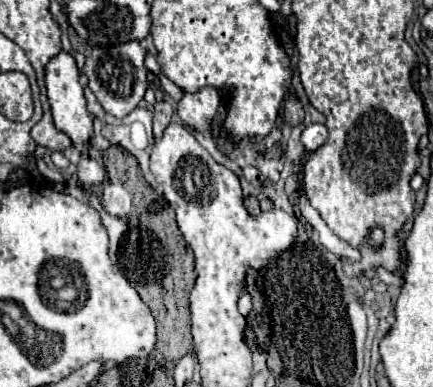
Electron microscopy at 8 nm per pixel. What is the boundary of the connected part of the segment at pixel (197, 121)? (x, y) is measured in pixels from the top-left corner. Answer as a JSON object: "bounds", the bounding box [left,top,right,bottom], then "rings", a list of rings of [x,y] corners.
{"bounds":[178,89,220,131],"rings":[[[200,89],[198,93],[184,93],[178,101],[178,115],[184,125],[196,131],[210,131],[210,123],[214,119],[214,111],[218,109],[220,95],[216,89]]]}

